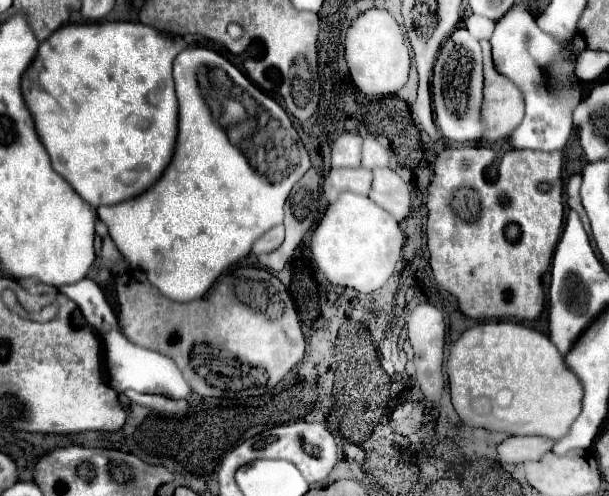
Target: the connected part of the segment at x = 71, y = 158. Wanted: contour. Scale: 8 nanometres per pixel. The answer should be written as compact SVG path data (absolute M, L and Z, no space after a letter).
M99 23L99 25L65 25L61 29L57 29L49 39L45 39L39 45L37 57L31 63L31 67L25 71L23 81L21 81L21 91L23 97L27 101L27 107L35 119L35 127L37 133L41 137L41 143L45 145L53 169L67 181L73 185L73 189L93 207L99 205L117 205L121 201L129 201L133 197L139 197L141 193L145 193L153 183L159 181L159 177L163 175L163 171L167 169L173 151L175 151L175 141L177 141L177 121L179 121L179 105L177 105L177 97L175 97L175 85L173 85L173 77L171 77L171 63L173 59L185 49L185 41L183 37L177 35L169 35L169 33L161 33L155 27L149 25L141 25L141 23Z

